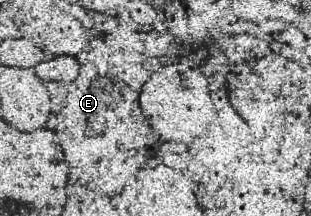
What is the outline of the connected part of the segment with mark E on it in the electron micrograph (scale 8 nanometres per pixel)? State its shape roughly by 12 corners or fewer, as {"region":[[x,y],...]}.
{"region":[[173,35],[87,41],[55,135],[67,179],[119,195],[155,147],[139,91]]}

